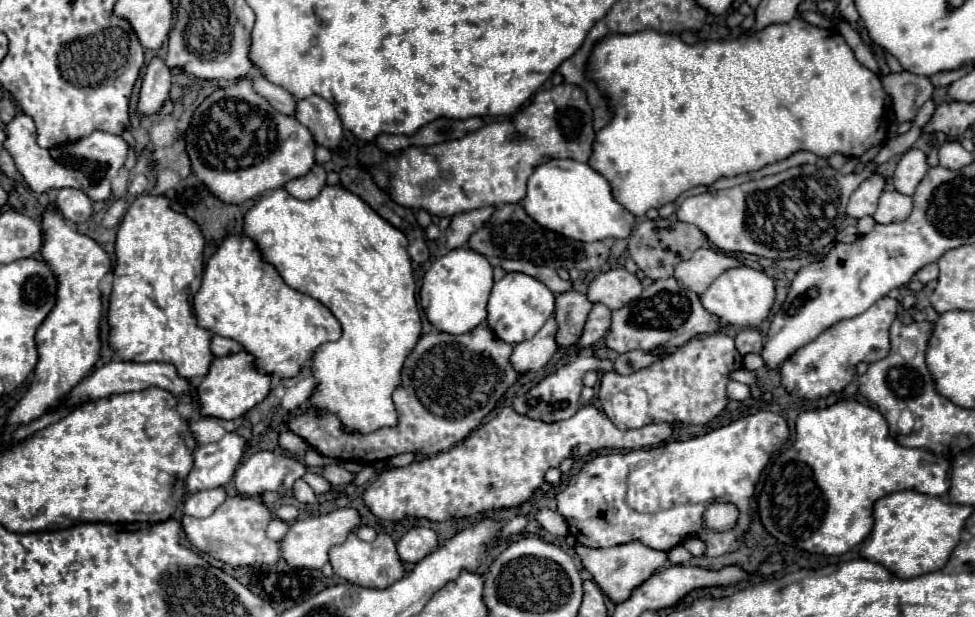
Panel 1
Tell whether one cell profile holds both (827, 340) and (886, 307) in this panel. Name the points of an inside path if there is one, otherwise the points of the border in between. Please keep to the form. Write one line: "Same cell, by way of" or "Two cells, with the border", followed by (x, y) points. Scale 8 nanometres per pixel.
Same cell, by way of (857, 342), (873, 319)

